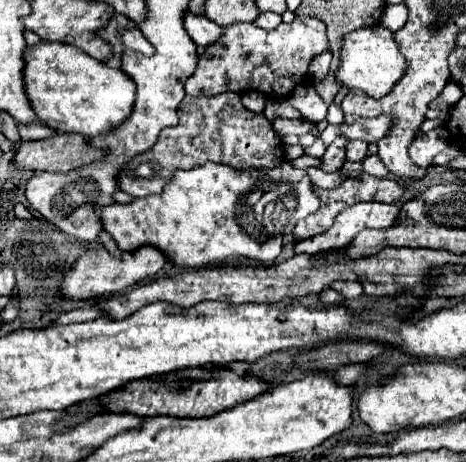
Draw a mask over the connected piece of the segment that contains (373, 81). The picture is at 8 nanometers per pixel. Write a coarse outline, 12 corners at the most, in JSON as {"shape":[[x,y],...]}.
{"shape":[[382,26],[340,40],[336,82],[372,98],[406,62]]}

